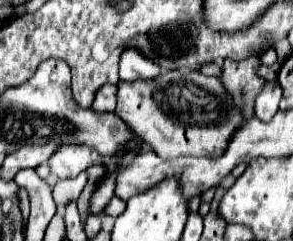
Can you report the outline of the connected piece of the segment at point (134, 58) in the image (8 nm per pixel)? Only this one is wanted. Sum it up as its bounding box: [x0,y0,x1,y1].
[120,47,160,81]

